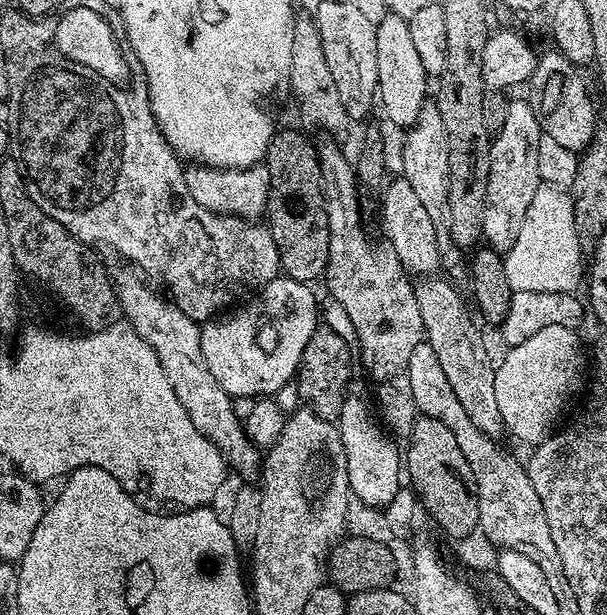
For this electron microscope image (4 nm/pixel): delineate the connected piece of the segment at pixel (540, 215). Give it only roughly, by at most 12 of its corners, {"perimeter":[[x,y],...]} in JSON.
{"perimeter":[[542,185],[503,256],[514,291],[584,279],[573,199]]}

